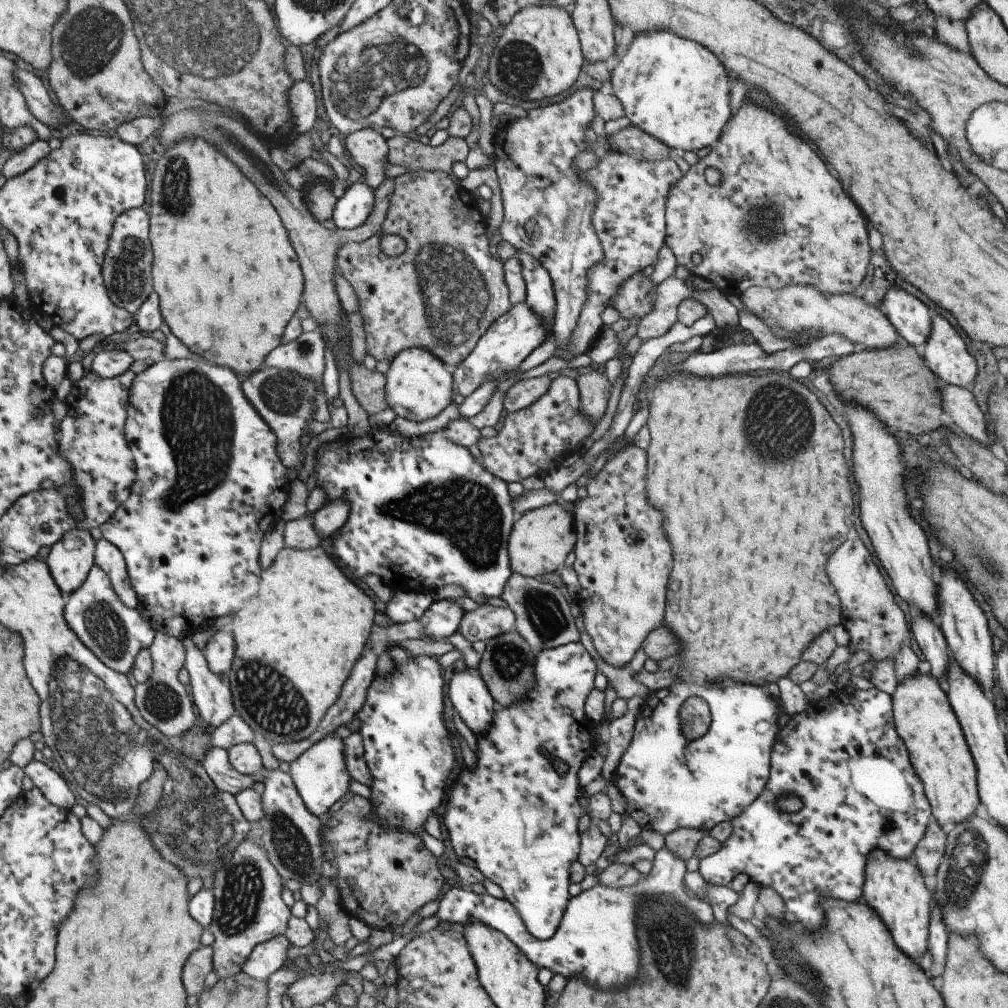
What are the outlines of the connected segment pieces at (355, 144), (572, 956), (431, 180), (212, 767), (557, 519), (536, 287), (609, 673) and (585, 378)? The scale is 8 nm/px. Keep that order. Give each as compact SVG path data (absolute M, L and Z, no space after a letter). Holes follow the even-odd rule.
M364 128L346 136L345 147L352 163L377 190L385 180L385 168L390 164L388 140L383 138L377 129Z
M662 847L655 851L652 867L648 872L647 878L644 878L635 885L609 888L601 885L580 892L577 896L571 897L564 908L561 915L555 936L550 939L540 939L536 937L529 929L526 920L521 913L514 907L514 904L506 899L498 900L490 895L478 895L469 891L467 888L455 887L446 892L438 906L436 916L438 921L450 922L462 925L473 921L481 921L488 924L492 929L499 929L504 935L507 935L539 968L549 968L553 974L559 973L566 979L570 979L573 975L579 977L579 972L585 974L587 980L591 980L591 984L599 986L599 988L613 988L613 986L627 986L635 974L637 974L637 946L635 946L635 928L633 924L636 922L636 912L641 905L646 905L651 899L657 900L659 897L664 899L667 895L676 901L679 901L688 911L692 912L700 923L708 925L714 920L711 914L711 907L706 900L696 900L689 898L683 891L683 874L686 872L686 861L676 857L667 847Z
M421 169L412 173L399 175L396 178L396 187L393 191L391 204L385 219L382 231L369 240L360 243L349 243L338 252L338 268L347 280L353 285L355 292L358 292L362 315L365 319L366 339L368 344L368 354L376 360L389 360L390 362L408 348L419 346L435 353L444 363L453 366L460 365L478 346L479 341L485 336L489 327L497 322L502 315L507 314L514 305L510 297L510 288L506 283L505 262L499 258L495 258L489 252L489 234L487 234L487 218L481 214L477 199L465 191L461 185L455 184L455 180L451 178L451 174L441 171L426 171ZM385 234L399 235L406 242L406 250L396 257L387 256L381 248L381 238Z
M212 746L201 764L206 768L216 787L222 793L229 793L234 797L244 790L253 788L255 782L263 784L264 779L268 776L268 770L265 768L257 775L246 775L239 772L230 763L228 751L215 746Z
M557 501L547 506L527 511L515 524L514 530L510 534L510 559L514 572L518 572L526 577L538 578L557 570L557 566L563 564L565 556L574 550L573 544L577 544L577 532L573 530L574 513L563 508L563 502Z
M518 251L518 257L523 265L524 277L527 287L527 302L530 307L544 318L546 325L550 326L550 334L553 335L555 316L555 289L552 276L549 271L532 254Z
M585 631L579 632L579 643L583 645L585 651L595 664L595 670L601 671L608 680L608 683L613 687L616 696L627 700L632 696L645 696L645 688L641 683L633 680L630 676L629 667L621 668L608 665L595 650L589 635Z
M591 370L585 374L574 375L580 396L580 411L597 423L607 406L610 382L604 373Z

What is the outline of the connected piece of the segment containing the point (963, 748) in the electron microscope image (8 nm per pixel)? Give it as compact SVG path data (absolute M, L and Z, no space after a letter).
M915 671L906 679L900 680L891 693L892 721L897 736L903 741L909 762L915 774L919 777L923 794L930 806L931 819L937 821L941 828L948 829L958 822L969 819L979 804L976 785L975 765L970 755L958 720L950 707L945 694L943 682L932 677L930 672Z

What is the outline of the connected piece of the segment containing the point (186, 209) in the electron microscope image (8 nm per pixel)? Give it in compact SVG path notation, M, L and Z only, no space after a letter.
M185 137L166 149L167 154L157 162L151 183L151 242L155 248L155 292L161 296L161 310L165 320L169 322L173 334L195 354L201 354L205 360L229 366L235 372L252 375L266 366L266 358L282 344L283 332L297 314L299 304L303 302L305 277L298 252L281 222L279 212L273 208L267 196L259 192L259 188L239 170L235 162L231 162L213 142L205 137Z

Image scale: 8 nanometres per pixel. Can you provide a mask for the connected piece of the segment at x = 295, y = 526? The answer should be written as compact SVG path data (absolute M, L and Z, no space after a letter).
M315 512L289 521L285 529L286 546L298 549L320 547L322 536L316 529Z

